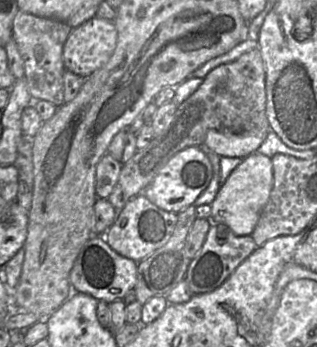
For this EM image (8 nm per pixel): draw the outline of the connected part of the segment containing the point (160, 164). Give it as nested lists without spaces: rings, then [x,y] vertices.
[[[254,48],[242,54],[235,61],[219,65],[211,70],[198,89],[179,105],[167,130],[160,136],[155,136],[146,147],[137,150],[133,157],[122,165],[118,181],[107,198],[110,203],[117,211],[121,211],[132,197],[143,193],[144,189],[176,153],[187,147],[202,145],[210,129],[235,134],[247,133],[252,130],[270,131],[266,116],[265,79],[265,65],[259,48]]]

